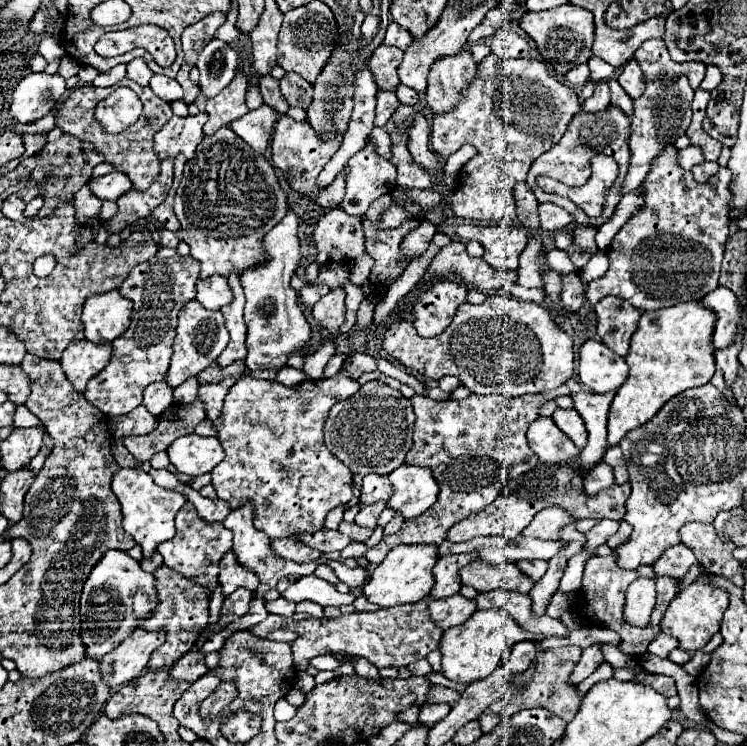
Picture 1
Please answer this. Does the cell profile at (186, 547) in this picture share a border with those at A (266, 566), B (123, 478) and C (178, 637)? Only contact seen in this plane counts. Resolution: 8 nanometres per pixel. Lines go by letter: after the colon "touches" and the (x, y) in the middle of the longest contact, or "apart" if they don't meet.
A: touches (231, 533)
B: touches (174, 526)
C: touches (188, 578)

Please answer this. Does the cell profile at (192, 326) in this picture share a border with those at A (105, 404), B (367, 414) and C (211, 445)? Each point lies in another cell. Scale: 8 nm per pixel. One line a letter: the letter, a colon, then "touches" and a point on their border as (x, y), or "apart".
A: touches (174, 337)
B: apart
C: apart

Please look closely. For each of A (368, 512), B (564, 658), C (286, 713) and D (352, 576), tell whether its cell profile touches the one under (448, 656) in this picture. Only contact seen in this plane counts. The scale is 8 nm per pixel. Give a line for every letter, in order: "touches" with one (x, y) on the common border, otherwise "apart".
A: apart
B: touches (554, 648)
C: apart
D: apart

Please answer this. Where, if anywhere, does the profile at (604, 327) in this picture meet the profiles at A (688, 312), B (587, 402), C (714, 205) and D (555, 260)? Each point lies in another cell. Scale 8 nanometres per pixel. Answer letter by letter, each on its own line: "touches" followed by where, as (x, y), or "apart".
A: touches (633, 333)
B: apart
C: touches (620, 298)
D: apart

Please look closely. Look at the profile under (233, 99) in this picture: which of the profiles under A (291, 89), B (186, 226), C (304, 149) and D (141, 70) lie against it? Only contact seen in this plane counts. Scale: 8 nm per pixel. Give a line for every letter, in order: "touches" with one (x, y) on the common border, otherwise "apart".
A: apart
B: touches (216, 131)
C: apart
D: apart

